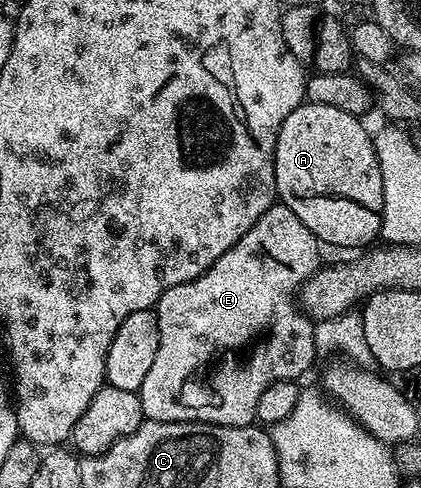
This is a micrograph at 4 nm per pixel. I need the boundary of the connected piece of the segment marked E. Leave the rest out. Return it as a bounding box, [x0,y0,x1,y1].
[138,205,320,427]

